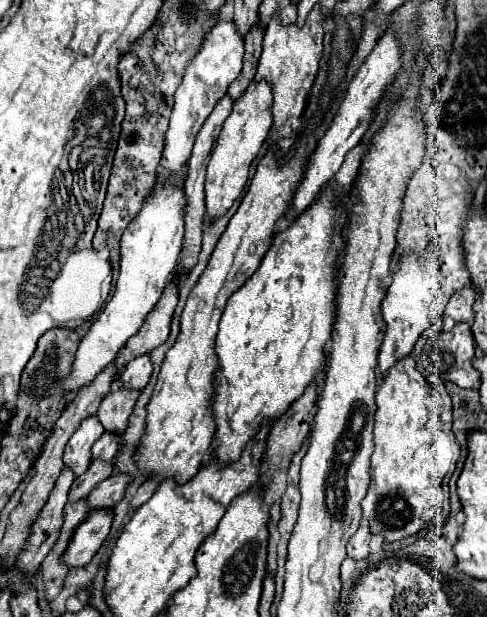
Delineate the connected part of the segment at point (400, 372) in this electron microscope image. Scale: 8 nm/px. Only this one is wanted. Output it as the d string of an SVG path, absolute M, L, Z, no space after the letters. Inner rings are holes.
M411 356L403 358L389 370L383 378L383 384L375 396L377 412L375 412L375 450L371 454L371 484L367 496L363 500L363 518L367 518L371 534L381 534L387 542L399 542L407 536L417 534L421 528L427 528L435 516L443 510L443 476L449 472L453 460L457 460L457 442L447 436L439 424L439 408L435 398L431 396L431 384L419 374L415 368L415 360Z

